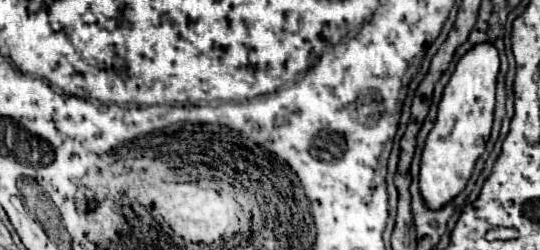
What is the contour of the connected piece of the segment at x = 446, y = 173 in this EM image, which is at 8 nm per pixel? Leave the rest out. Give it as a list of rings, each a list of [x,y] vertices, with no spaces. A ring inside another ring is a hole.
[[[479,43],[459,59],[455,73],[451,75],[443,91],[435,127],[425,141],[419,175],[421,195],[425,197],[425,201],[429,201],[431,209],[437,209],[437,205],[445,205],[445,201],[451,201],[465,189],[475,161],[485,151],[485,143],[489,139],[493,123],[497,73],[497,49],[491,43]]]

